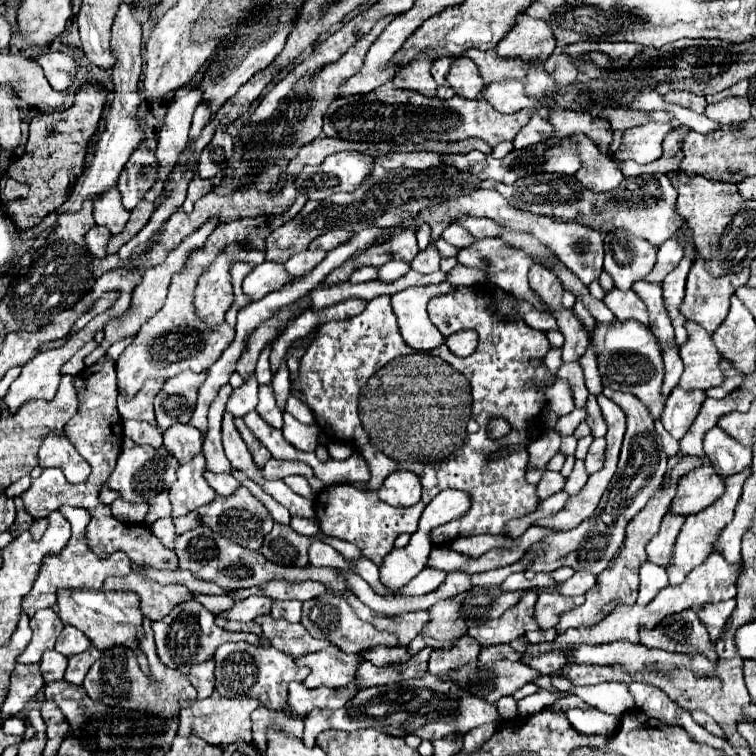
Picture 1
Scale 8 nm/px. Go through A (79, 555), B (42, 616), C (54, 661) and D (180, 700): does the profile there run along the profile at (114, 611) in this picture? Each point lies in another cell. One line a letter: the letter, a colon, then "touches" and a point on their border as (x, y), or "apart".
A: touches (74, 589)
B: touches (59, 616)
C: apart
D: touches (121, 645)

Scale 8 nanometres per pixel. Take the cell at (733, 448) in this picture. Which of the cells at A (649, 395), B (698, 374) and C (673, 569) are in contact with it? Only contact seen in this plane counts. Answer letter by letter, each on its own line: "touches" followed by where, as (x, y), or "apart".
A: apart
B: apart
C: touches (736, 473)

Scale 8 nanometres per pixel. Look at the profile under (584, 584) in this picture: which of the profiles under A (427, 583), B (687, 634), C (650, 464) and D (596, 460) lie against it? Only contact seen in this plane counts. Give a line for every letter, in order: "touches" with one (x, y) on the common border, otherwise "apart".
A: apart
B: apart
C: touches (587, 571)
D: apart

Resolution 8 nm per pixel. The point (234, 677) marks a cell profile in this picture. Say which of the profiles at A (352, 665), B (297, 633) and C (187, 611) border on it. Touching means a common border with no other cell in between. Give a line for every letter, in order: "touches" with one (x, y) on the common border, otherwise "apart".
A: touches (306, 666)
B: touches (282, 651)
C: touches (236, 641)

